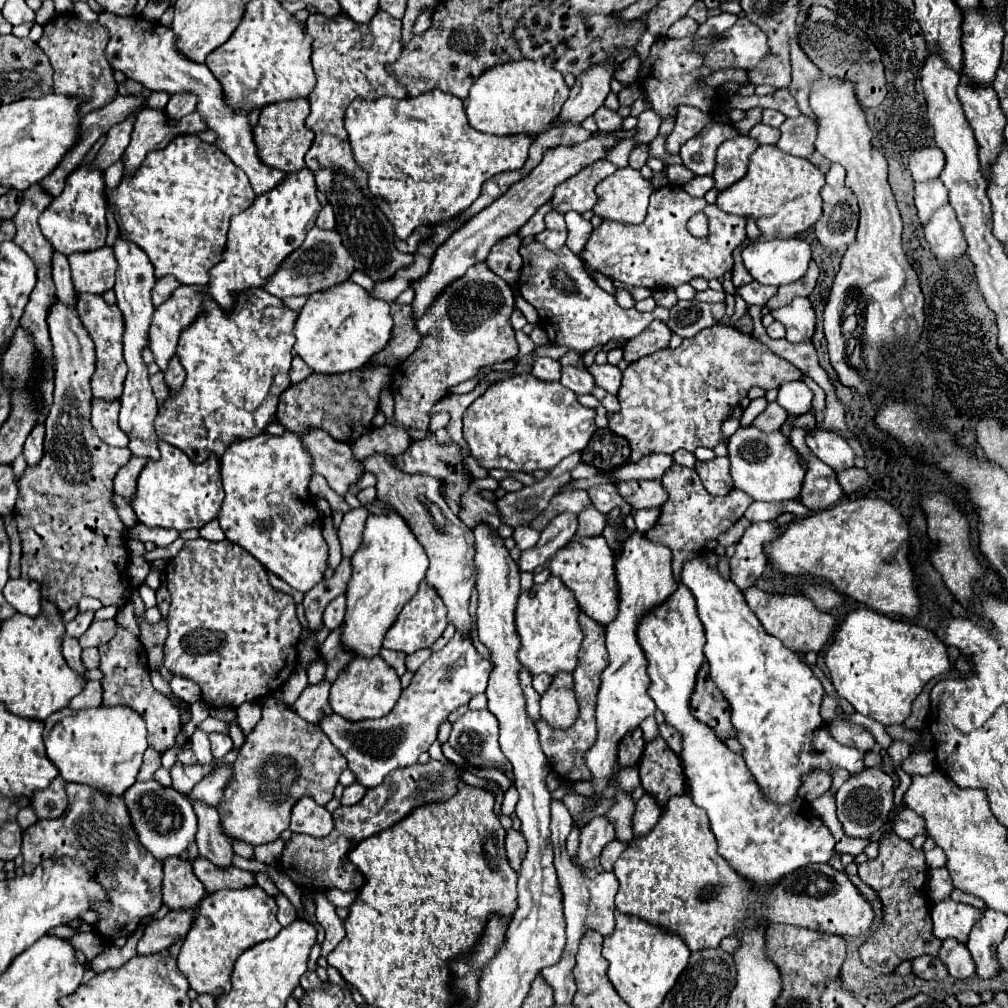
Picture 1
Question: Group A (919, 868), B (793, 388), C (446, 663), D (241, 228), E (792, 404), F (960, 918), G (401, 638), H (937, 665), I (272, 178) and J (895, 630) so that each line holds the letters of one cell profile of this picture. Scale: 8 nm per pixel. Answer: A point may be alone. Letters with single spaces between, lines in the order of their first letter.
A
B E
C
D
F
G
H J
I

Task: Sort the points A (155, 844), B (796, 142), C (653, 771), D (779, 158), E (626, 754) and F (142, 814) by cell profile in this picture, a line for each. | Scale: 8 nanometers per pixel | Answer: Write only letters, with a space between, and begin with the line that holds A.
A F
B
C
D
E

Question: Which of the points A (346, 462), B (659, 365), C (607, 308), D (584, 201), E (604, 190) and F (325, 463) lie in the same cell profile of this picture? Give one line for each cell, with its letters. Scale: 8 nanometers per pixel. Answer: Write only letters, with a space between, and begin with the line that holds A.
A F
B
C
D
E

